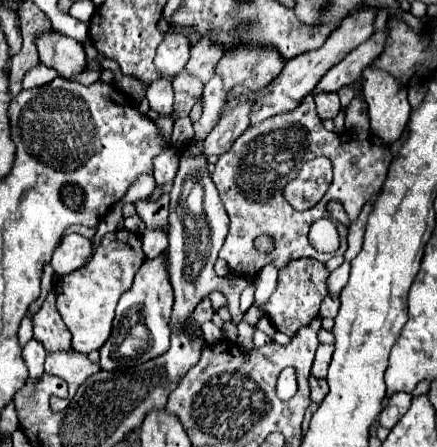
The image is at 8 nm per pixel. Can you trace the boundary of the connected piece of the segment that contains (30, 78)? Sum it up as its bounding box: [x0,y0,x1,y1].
[22,64,58,90]

